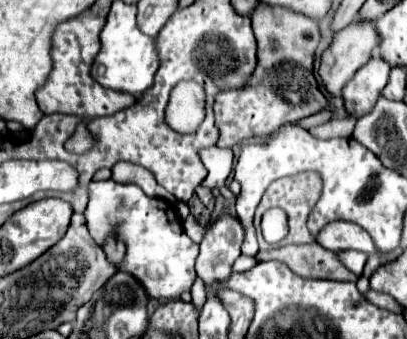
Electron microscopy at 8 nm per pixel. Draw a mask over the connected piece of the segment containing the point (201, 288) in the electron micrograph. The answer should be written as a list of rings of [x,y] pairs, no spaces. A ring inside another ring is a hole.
[[[201,277],[195,279],[193,287],[191,287],[191,297],[193,297],[193,305],[197,305],[197,309],[203,307],[205,299],[207,299],[207,293],[205,293],[205,283]]]

